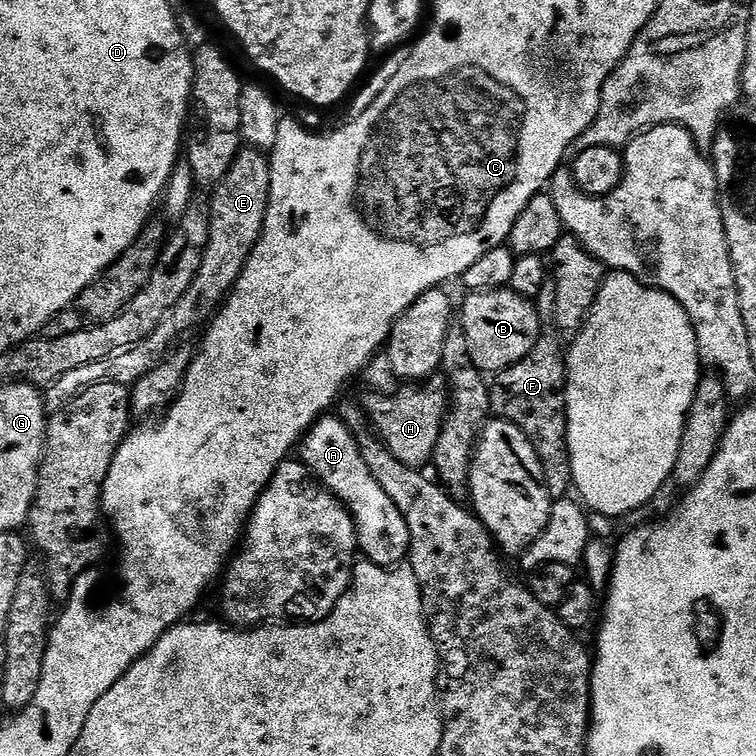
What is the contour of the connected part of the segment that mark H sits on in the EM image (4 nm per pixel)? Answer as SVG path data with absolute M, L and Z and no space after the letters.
M437 374L415 386L401 386L392 396L368 392L365 397L362 400L364 411L390 454L406 466L423 469L423 464L435 457L444 422L448 419L450 393L443 375Z

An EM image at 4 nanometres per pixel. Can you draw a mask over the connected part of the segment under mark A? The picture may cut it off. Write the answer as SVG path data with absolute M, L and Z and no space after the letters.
M339 415L321 416L304 435L298 456L351 514L352 521L356 523L356 543L363 559L383 568L399 565L408 555L410 526L406 526L406 518L402 518L402 510L394 506L390 494L386 494L386 490L378 486L374 474L370 474L370 466L366 466L366 458L362 458L362 450L354 434L340 421Z

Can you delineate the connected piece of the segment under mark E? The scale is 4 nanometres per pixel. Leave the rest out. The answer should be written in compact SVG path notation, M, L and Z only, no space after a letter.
M248 146L236 155L223 184L215 185L211 193L210 242L206 246L206 254L202 256L202 266L198 266L198 274L190 284L190 290L182 296L182 302L178 302L178 306L162 322L162 326L158 326L158 330L154 330L154 334L150 334L146 342L102 362L90 362L86 366L80 366L78 370L72 370L70 374L58 378L58 382L49 384L43 393L44 407L49 413L60 412L75 396L80 396L85 388L95 384L135 386L143 376L150 374L150 370L164 363L169 353L177 347L176 339L179 336L194 331L199 324L204 326L211 321L238 282L246 262L252 256L254 246L264 233L266 210L270 202L271 169L269 157L257 148Z

